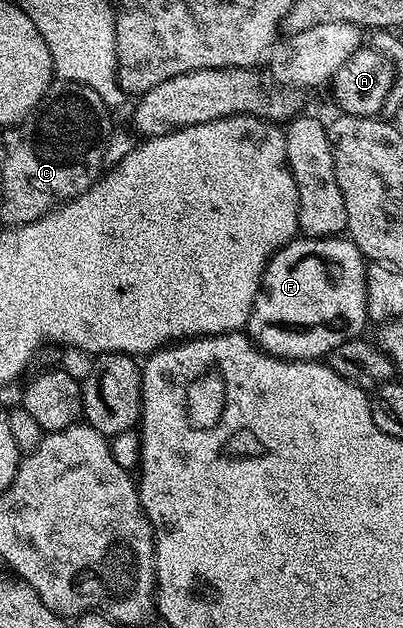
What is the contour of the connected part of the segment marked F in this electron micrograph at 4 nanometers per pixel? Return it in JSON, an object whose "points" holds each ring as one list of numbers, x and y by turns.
{"points":[[296,236,282,249,278,249,267,262,263,284,255,296,253,311,249,315,245,332,252,342,272,357,289,361,314,361,326,358,341,343,358,338,369,325,367,316,367,266,362,251,346,236]]}

